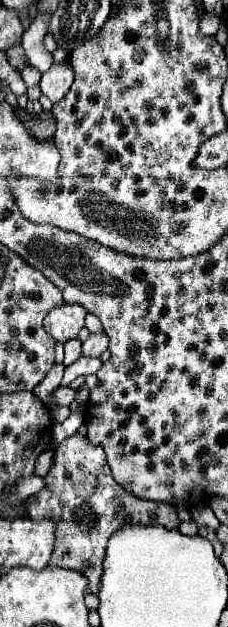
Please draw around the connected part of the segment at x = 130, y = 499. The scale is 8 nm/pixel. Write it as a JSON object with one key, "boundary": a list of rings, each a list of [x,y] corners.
{"boundary":[[[73,434],[55,448],[55,458],[45,488],[27,500],[27,514],[33,520],[51,518],[55,522],[55,550],[49,566],[71,568],[89,580],[85,594],[87,610],[97,610],[97,586],[103,570],[103,556],[109,536],[123,524],[155,524],[165,528],[179,528],[177,512],[171,504],[143,500],[123,490],[111,476],[105,452],[87,442],[85,436]]]}

